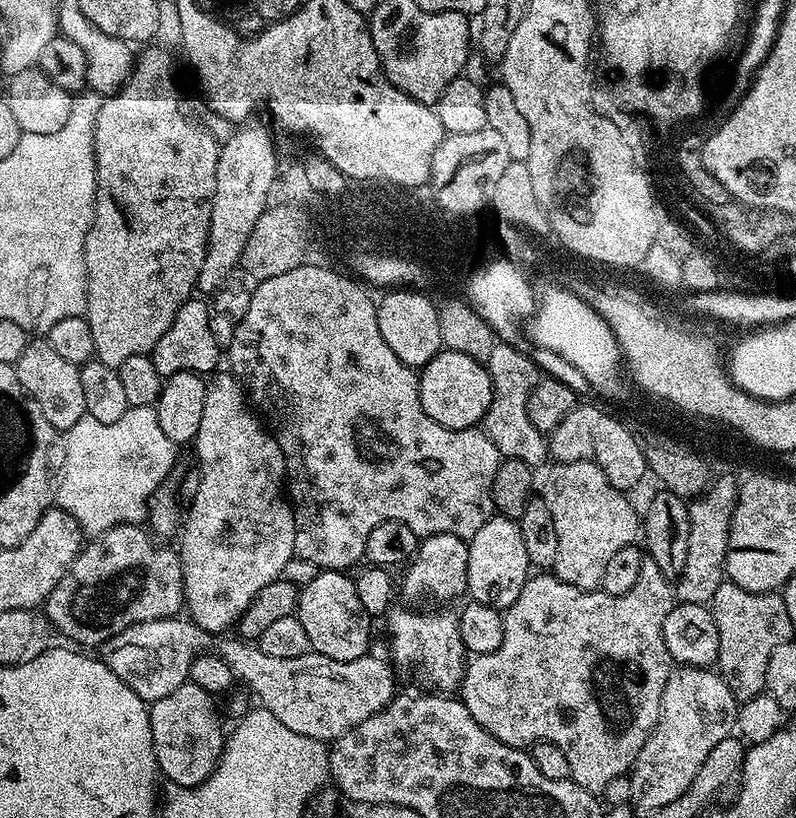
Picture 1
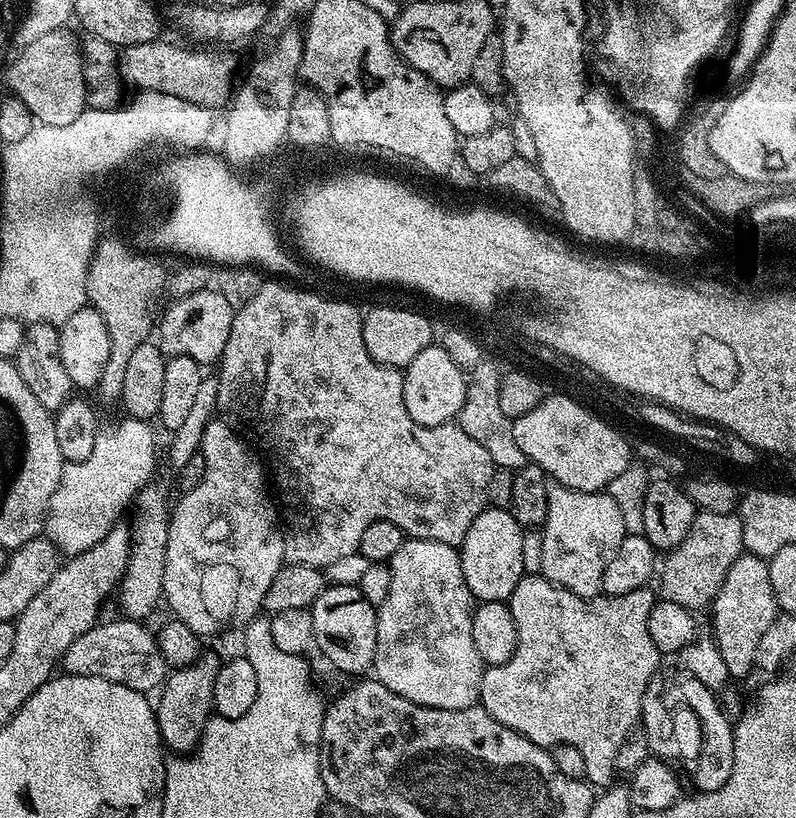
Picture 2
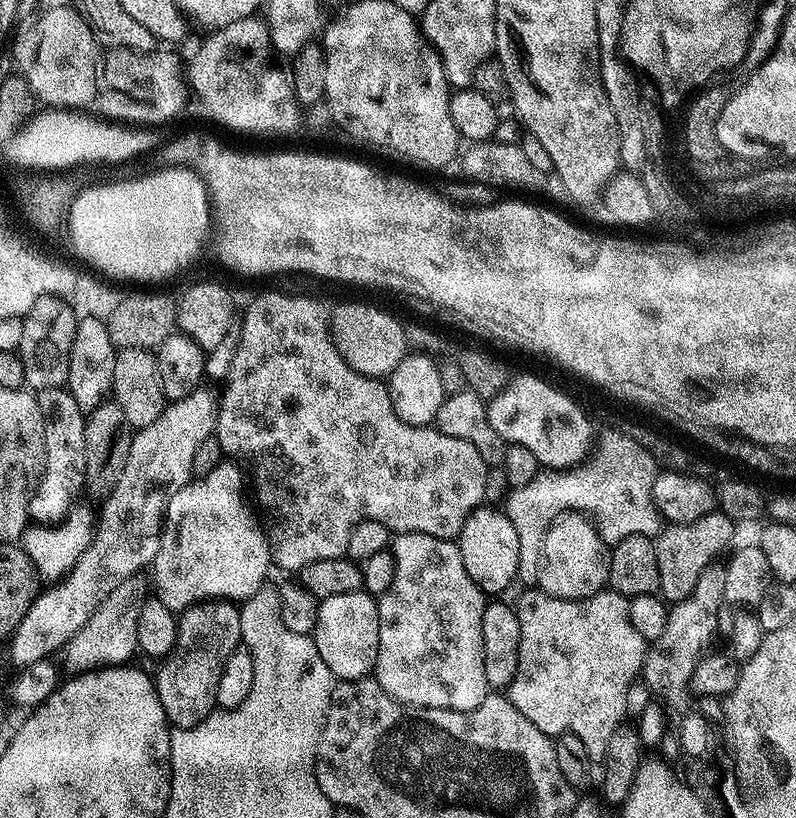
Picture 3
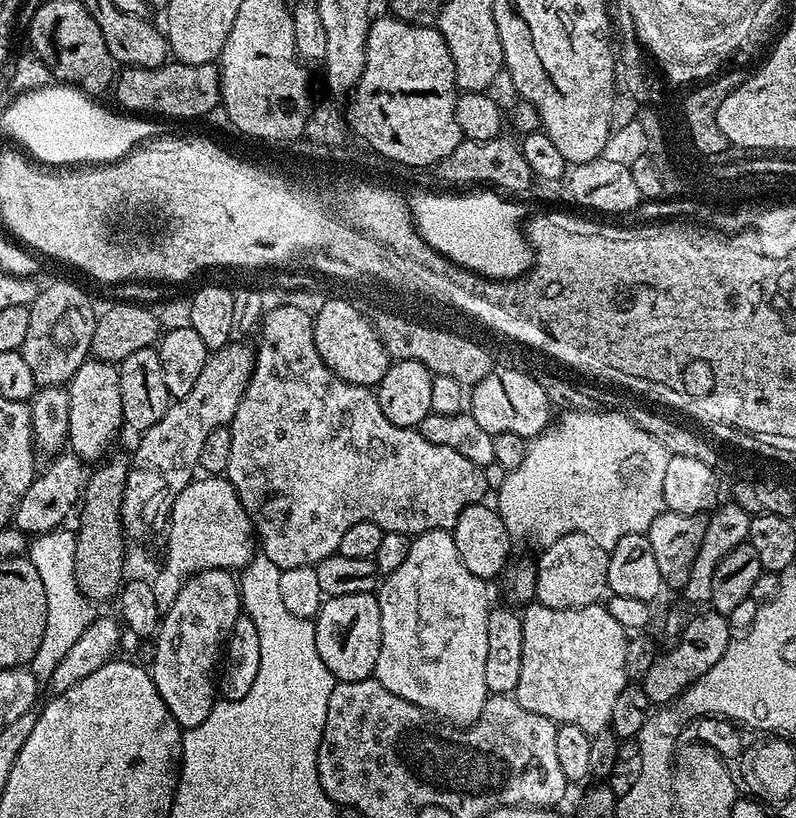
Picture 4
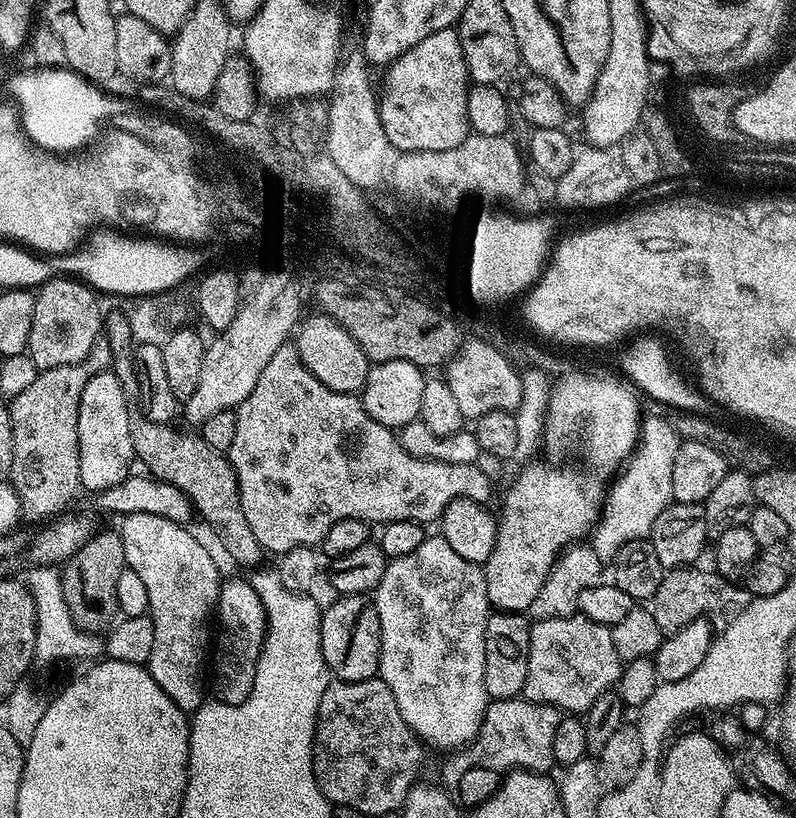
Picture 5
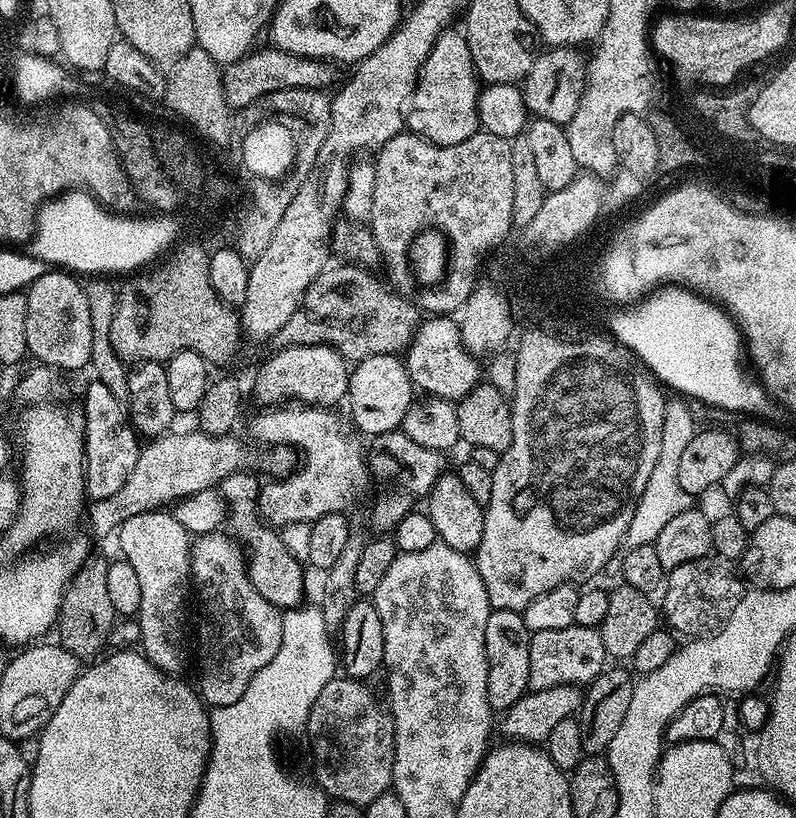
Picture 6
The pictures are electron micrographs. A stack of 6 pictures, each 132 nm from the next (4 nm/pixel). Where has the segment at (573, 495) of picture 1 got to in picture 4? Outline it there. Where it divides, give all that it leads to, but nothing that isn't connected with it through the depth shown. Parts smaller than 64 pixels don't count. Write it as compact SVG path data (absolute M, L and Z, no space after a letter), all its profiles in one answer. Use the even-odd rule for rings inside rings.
M571 532L558 538L558 542L539 553L540 561L535 561L535 603L550 606L554 610L570 610L601 603L609 595L606 578L608 554L609 549L590 542L586 534Z

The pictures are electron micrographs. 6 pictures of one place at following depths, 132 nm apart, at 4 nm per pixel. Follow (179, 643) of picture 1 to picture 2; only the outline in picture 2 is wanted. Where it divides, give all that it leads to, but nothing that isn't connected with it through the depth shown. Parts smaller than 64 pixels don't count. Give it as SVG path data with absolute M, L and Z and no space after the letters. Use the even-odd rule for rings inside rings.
M117 618L98 622L82 638L70 642L62 661L62 668L69 676L93 676L106 678L110 682L118 682L122 686L130 686L130 690L138 690L152 694L163 685L170 669L162 656L160 641L147 628L148 624L139 620Z

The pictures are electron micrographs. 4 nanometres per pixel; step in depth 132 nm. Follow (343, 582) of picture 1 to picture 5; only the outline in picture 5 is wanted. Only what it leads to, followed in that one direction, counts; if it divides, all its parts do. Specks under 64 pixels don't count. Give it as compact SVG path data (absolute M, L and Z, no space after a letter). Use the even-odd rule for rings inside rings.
M340 596L329 608L323 609L320 618L320 637L322 638L322 654L329 673L335 679L346 682L362 682L371 680L380 671L380 623L375 603L368 596Z

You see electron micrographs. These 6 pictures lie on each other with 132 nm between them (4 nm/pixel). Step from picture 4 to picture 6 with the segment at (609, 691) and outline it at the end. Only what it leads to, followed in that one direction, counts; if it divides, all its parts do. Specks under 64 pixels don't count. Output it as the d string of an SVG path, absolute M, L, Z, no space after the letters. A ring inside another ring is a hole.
M573 626L562 630L538 630L530 635L529 689L550 690L550 686L587 686L606 667L602 638L595 628Z

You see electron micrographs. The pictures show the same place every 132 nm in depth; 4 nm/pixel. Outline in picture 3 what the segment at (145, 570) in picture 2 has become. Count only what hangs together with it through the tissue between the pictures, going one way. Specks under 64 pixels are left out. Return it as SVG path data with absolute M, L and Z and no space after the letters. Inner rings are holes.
M139 575L127 579L122 586L106 596L98 610L89 618L82 630L67 641L62 657L72 672L95 671L100 667L122 666L137 653L138 615L150 592L149 583Z

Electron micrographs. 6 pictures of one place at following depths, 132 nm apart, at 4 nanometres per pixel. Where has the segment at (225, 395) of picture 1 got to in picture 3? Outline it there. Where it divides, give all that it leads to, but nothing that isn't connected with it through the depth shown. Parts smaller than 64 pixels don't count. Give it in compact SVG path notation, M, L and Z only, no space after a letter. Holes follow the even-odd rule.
M222 462L210 474L193 479L170 498L158 554L150 565L150 584L155 599L170 606L172 612L182 613L201 602L243 602L265 587L268 568L273 567L268 533L250 500L248 505L244 497L244 484L246 488L241 465Z

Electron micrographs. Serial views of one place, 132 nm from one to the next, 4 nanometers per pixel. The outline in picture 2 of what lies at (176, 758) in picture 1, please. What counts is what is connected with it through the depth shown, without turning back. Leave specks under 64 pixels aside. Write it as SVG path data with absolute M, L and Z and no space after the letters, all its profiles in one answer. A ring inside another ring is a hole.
M204 654L190 666L169 671L158 692L160 701L157 699L154 704L160 738L165 749L176 754L188 754L199 744L206 722L214 712L212 706L214 678L218 674L221 663L221 657Z

